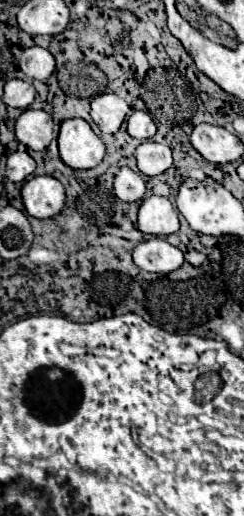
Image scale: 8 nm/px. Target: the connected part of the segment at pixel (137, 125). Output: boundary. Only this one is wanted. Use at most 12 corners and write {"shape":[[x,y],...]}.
{"shape":[[135,111],[127,121],[127,133],[139,141],[155,135],[155,119]]}

